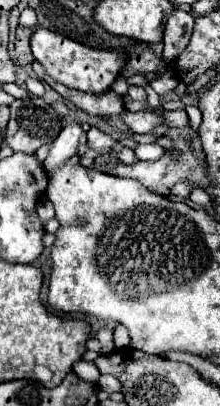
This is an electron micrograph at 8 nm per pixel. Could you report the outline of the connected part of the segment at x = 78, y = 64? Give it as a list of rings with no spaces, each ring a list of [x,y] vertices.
[[[38,28],[32,36],[32,54],[34,58],[46,68],[46,72],[58,80],[60,84],[68,86],[68,88],[76,88],[82,92],[92,92],[92,94],[100,94],[110,90],[112,82],[116,80],[116,76],[120,74],[122,66],[124,66],[124,54],[118,50],[94,50],[88,46],[82,46],[80,42],[74,42],[66,36],[54,34],[50,30]]]

